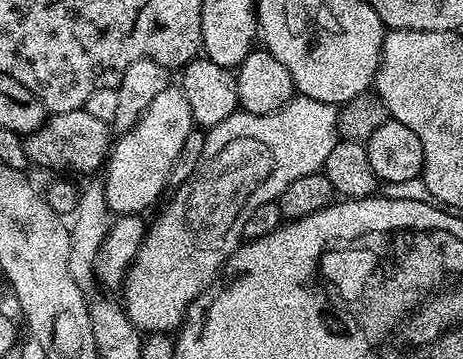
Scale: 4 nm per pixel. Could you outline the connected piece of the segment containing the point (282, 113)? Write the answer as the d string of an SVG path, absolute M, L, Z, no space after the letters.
M296 95L284 108L268 116L237 110L225 118L225 122L206 133L207 141L201 162L197 162L197 170L193 170L191 177L176 187L179 189L175 197L167 205L162 205L164 208L159 221L143 237L127 277L123 279L121 304L140 333L171 334L182 325L191 303L212 287L213 281L224 271L231 255L244 239L253 210L262 204L276 203L290 183L322 169L325 158L329 158L333 146L340 141L338 114L339 108L334 104Z

